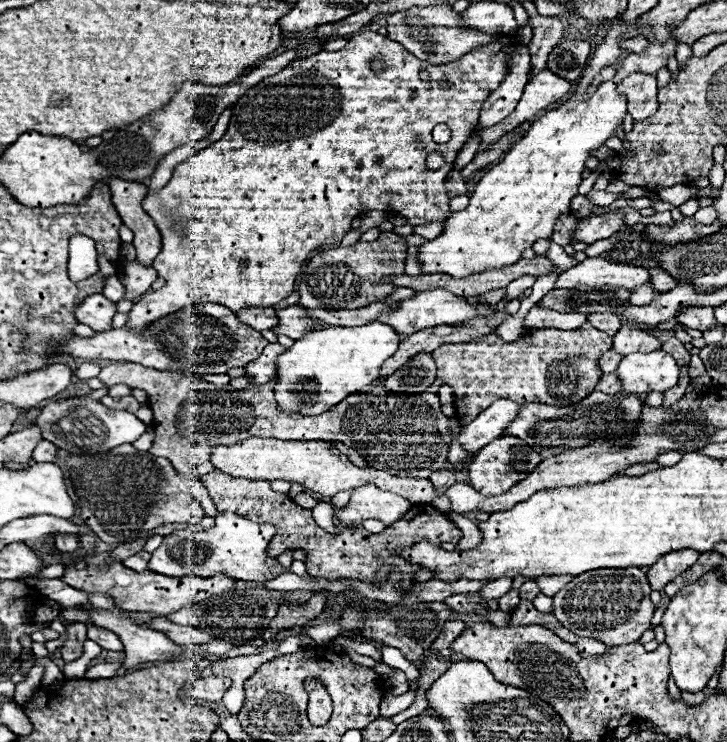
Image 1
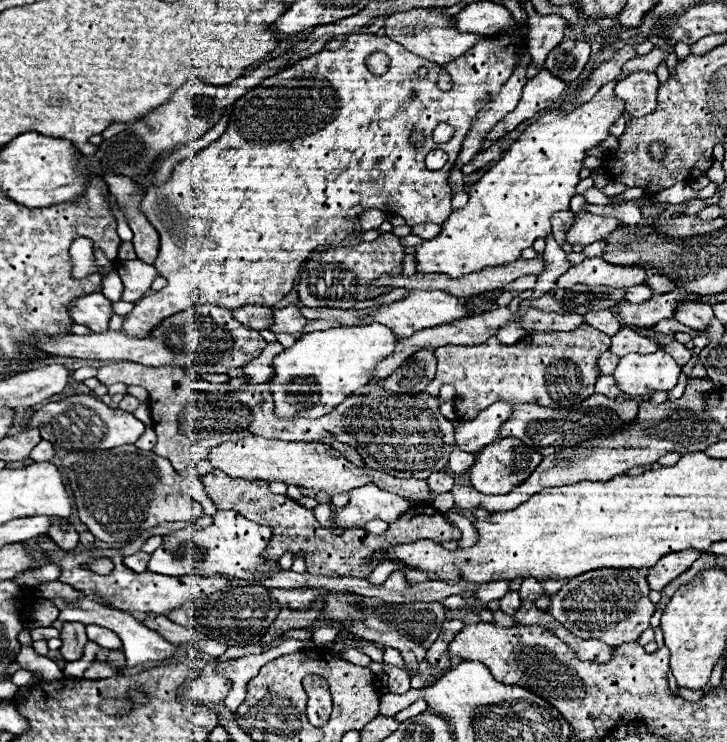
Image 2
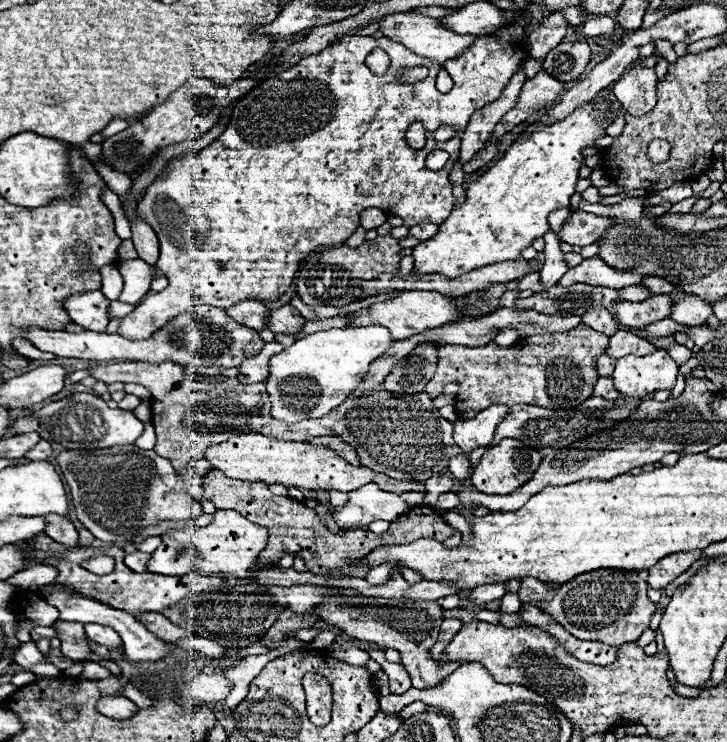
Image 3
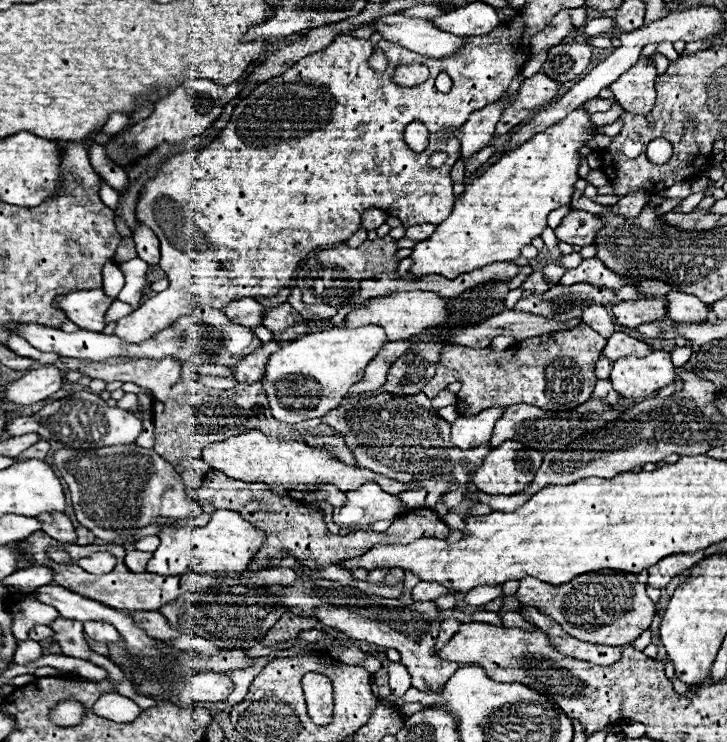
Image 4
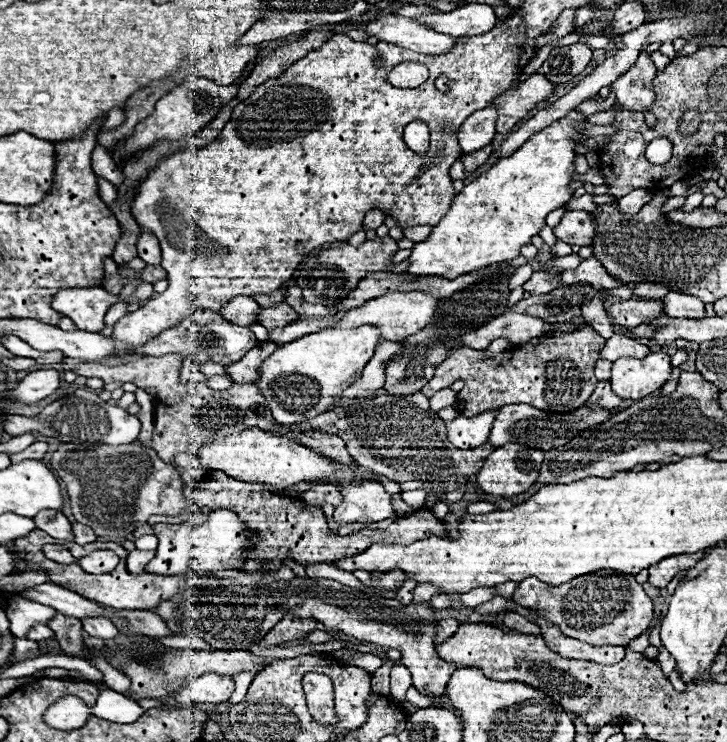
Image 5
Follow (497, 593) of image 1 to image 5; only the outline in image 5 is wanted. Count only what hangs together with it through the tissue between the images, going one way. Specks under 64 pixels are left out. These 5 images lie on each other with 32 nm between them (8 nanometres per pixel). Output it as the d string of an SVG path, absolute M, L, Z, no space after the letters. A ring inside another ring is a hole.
M474 588L468 594L462 594L460 602L462 602L462 606L472 606L474 608L474 606L480 606L482 602L492 600L494 596L498 596L494 588Z

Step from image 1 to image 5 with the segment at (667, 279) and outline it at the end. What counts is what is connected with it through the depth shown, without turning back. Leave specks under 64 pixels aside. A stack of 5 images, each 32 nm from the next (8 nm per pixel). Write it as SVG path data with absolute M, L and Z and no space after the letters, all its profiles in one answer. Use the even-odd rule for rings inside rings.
M640 282L634 286L634 292L640 296L640 298L664 298L668 294L668 288L662 286L662 284L656 284L656 282Z

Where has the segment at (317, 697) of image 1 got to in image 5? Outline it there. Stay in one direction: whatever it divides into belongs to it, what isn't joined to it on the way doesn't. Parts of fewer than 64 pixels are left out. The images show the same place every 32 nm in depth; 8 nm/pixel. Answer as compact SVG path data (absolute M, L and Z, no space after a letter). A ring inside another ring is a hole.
M304 676L302 686L308 700L308 712L312 714L312 718L320 724L336 722L332 680L328 676Z

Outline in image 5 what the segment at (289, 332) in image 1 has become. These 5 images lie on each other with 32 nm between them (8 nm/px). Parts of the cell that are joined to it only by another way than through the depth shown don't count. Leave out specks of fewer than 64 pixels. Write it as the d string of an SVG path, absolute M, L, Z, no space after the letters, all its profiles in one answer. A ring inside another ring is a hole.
M280 302L272 308L262 308L258 314L258 322L262 326L266 326L268 330L272 328L284 328L288 324L292 324L292 320L298 320L300 314L294 312L286 302Z

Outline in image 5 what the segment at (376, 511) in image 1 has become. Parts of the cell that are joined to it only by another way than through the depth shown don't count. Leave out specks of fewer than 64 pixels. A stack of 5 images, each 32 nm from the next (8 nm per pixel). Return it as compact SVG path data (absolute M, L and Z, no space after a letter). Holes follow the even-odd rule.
M368 480L364 484L340 488L340 492L344 502L334 510L334 520L338 524L370 524L394 516L392 496L384 492L378 482Z

